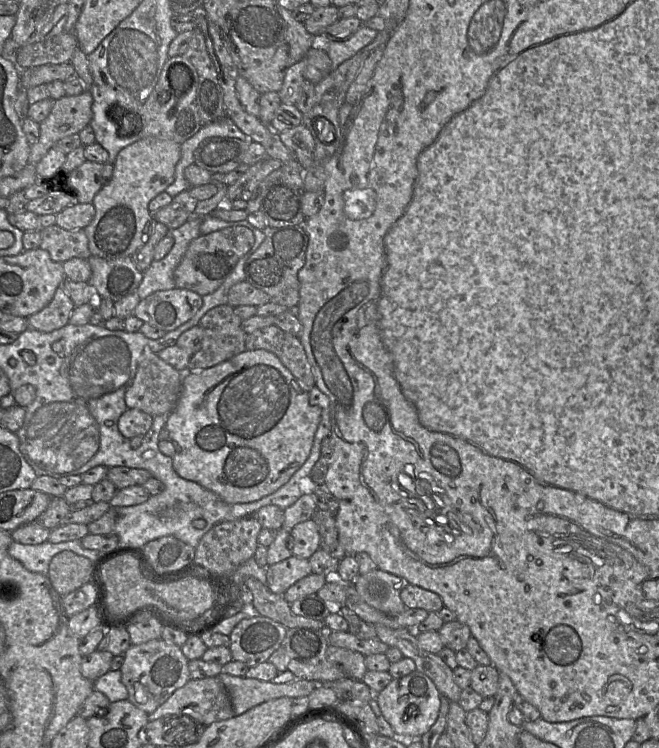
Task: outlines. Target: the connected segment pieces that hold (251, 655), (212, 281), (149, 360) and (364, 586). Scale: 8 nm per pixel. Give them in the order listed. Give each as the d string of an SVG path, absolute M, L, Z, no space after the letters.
M262 615L241 620L229 635L233 660L248 667L268 661L281 645L287 628Z
M244 226L224 228L192 240L175 269L176 288L186 289L206 296L215 292L231 275L239 259L245 255L255 242L254 233Z
M151 354L137 366L135 378L125 392L126 406L152 417L169 415L179 402L183 379L178 370Z
M379 568L359 574L352 582L366 604L391 616L397 616L407 609L400 594L408 584L405 578Z

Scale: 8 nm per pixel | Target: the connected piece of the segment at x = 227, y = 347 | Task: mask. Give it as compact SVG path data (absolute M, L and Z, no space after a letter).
M228 304L209 310L198 324L202 329L201 349L191 356L188 370L202 371L246 351L247 334L241 323Z

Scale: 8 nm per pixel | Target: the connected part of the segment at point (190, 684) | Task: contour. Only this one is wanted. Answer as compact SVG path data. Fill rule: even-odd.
M217 677L190 679L148 715L154 720L169 714L191 716L204 726L235 716L229 694Z

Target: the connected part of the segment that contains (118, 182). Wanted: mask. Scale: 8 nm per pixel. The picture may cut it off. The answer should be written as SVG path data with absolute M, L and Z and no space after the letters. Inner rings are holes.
M157 138L140 139L118 153L113 163L114 170L111 179L103 185L93 199L95 216L84 228L92 255L105 259L131 258L147 243L156 224L154 215L149 210L149 203L160 193L166 192L167 187L174 181L175 168L180 156L181 144Z

